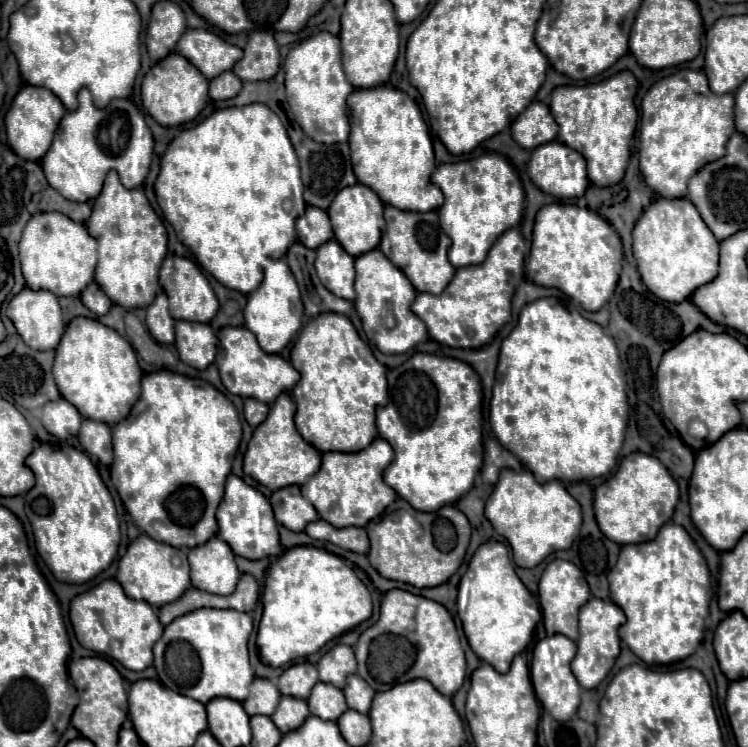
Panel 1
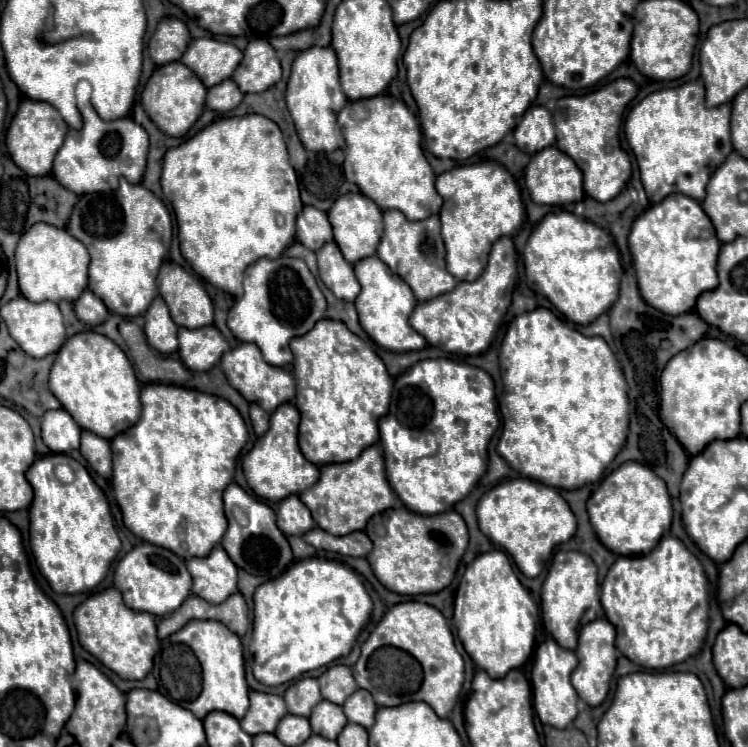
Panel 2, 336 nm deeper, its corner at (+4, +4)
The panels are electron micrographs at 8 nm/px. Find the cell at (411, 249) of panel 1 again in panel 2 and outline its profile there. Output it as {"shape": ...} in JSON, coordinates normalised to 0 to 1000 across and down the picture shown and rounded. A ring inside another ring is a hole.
{"shape":[[[513,281],[513,313],[505,329],[505,345],[519,353],[527,367],[537,369],[543,380],[548,380],[559,404],[578,402],[591,391],[602,391],[602,386],[610,380],[610,372],[599,367],[594,356],[594,324],[588,319],[586,289],[548,297],[532,281]]]}

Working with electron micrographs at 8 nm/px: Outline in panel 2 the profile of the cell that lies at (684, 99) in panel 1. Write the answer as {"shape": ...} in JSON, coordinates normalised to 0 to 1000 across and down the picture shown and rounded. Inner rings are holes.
{"shape":[[[930,107],[904,118],[872,123],[842,147],[834,166],[834,179],[850,209],[856,238],[869,270],[880,273],[885,265],[904,257],[936,270],[944,265],[944,246],[955,233],[955,225],[960,225],[960,220],[965,220],[965,214],[971,214],[979,203],[976,145],[976,139],[944,145],[941,112]]]}

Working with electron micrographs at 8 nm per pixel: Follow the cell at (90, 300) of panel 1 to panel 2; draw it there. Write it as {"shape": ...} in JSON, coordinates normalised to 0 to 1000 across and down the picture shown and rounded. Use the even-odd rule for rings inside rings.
{"shape":[[[120,388],[110,391],[110,396],[99,404],[99,415],[102,415],[104,428],[118,434],[118,436],[131,436],[131,434],[136,434],[144,426],[142,410]]]}

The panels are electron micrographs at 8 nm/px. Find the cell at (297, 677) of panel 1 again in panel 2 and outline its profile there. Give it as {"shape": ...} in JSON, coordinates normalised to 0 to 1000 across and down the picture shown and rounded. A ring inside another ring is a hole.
{"shape":[[[404,908],[404,910],[393,913],[382,924],[380,937],[382,937],[382,945],[385,945],[388,956],[414,961],[417,948],[430,937],[425,910],[422,908]]]}

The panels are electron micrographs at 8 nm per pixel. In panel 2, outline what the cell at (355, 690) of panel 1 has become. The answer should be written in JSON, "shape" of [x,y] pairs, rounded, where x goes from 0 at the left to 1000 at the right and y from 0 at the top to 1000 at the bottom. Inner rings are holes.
{"shape":[[[476,924],[476,926],[468,932],[468,937],[463,937],[463,942],[460,942],[457,948],[460,948],[463,961],[465,961],[471,969],[481,969],[481,972],[487,972],[489,977],[497,975],[500,959],[503,959],[503,942],[500,942],[495,926],[489,926],[489,924]]]}

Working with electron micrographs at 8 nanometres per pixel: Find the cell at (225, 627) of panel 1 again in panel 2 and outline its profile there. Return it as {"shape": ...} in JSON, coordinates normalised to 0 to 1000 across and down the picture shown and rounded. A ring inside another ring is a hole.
{"shape":[[[257,830],[243,843],[217,857],[214,910],[225,932],[243,948],[259,953],[267,964],[294,950],[324,964],[333,940],[333,921],[326,908],[326,881],[321,854],[297,833]]]}

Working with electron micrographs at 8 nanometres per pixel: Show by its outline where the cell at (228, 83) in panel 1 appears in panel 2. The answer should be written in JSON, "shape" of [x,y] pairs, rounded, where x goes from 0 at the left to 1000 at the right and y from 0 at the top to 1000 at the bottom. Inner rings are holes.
{"shape":[[[299,107],[297,112],[289,112],[286,118],[278,120],[278,137],[275,142],[286,150],[307,150],[313,147],[321,137],[324,137],[326,126],[321,123],[321,118],[310,110],[310,107]]]}

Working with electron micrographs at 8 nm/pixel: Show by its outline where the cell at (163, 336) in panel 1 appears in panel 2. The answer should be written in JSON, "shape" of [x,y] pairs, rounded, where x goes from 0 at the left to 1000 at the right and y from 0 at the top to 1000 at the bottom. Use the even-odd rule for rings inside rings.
{"shape":[[[214,396],[201,407],[201,412],[195,418],[193,444],[195,444],[198,461],[206,469],[211,469],[217,474],[227,474],[227,471],[238,469],[238,452],[235,452],[238,436],[230,431],[222,404]]]}

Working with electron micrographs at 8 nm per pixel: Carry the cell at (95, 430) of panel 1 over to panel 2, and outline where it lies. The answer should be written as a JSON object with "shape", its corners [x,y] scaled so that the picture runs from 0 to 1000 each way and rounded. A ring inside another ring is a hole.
{"shape":[[[112,576],[107,605],[128,635],[134,635],[139,640],[150,637],[150,602],[147,602],[144,589]]]}

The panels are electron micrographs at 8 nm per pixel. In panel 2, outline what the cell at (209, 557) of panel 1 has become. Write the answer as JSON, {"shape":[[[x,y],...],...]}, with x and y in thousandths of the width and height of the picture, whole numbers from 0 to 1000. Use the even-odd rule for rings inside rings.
{"shape":[[[289,731],[275,747],[254,747],[249,758],[259,776],[257,795],[281,803],[281,809],[297,809],[316,793],[318,760],[297,731]]]}

